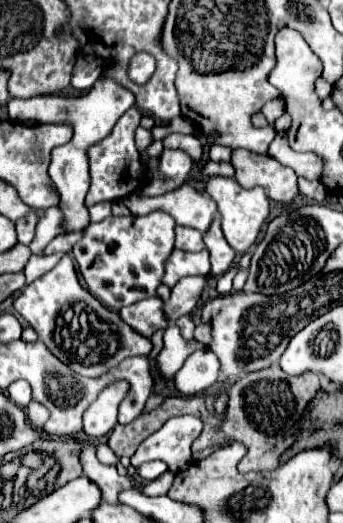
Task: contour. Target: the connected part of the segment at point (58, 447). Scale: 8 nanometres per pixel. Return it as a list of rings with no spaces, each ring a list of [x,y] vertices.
[[[49,439],[49,441],[43,441],[37,449],[33,447],[33,451],[51,451],[53,457],[57,459],[61,471],[57,475],[57,481],[55,481],[55,487],[61,487],[65,485],[67,481],[71,479],[77,479],[81,473],[83,473],[83,467],[79,463],[79,453],[81,453],[81,447],[75,443],[75,441],[59,441],[59,439]]]

